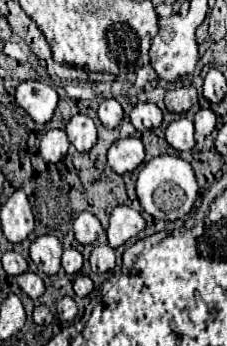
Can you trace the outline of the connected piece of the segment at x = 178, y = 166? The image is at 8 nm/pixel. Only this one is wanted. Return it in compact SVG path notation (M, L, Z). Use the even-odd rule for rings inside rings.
M161 154L157 158L151 158L147 164L143 164L137 176L137 198L141 206L145 212L149 212L153 218L159 220L177 220L185 216L197 200L197 190L199 186L195 182L191 164L171 154Z

